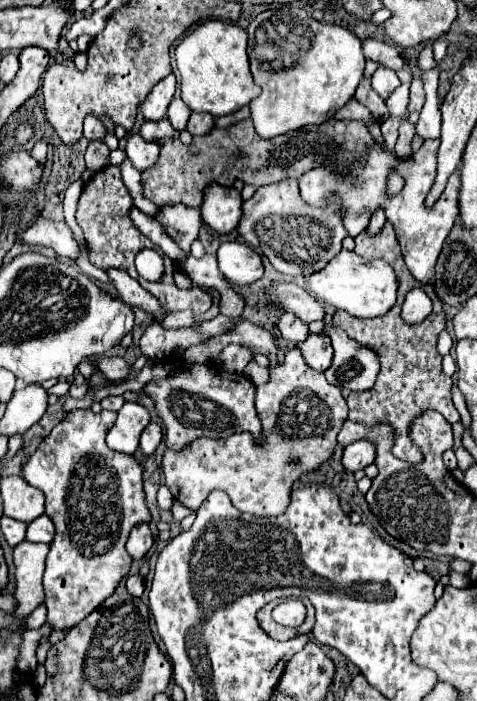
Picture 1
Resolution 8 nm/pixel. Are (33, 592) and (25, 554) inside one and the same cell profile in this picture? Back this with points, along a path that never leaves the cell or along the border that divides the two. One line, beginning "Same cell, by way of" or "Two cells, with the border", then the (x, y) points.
Same cell, by way of (32, 573)

